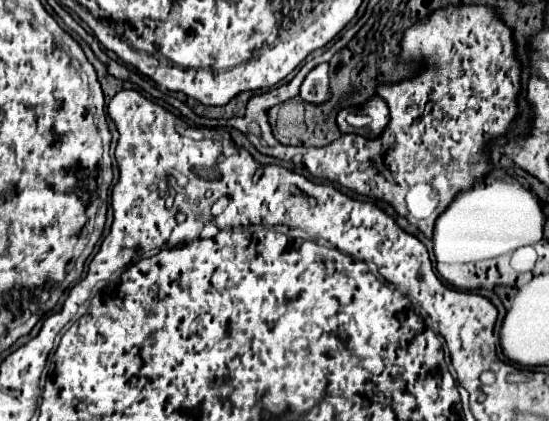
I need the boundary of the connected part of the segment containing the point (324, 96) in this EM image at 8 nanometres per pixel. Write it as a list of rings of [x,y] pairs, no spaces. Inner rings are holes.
[[[321,63],[317,65],[303,81],[301,85],[301,99],[307,103],[325,103],[331,97],[331,87],[329,87],[329,75],[327,75],[329,65]]]

